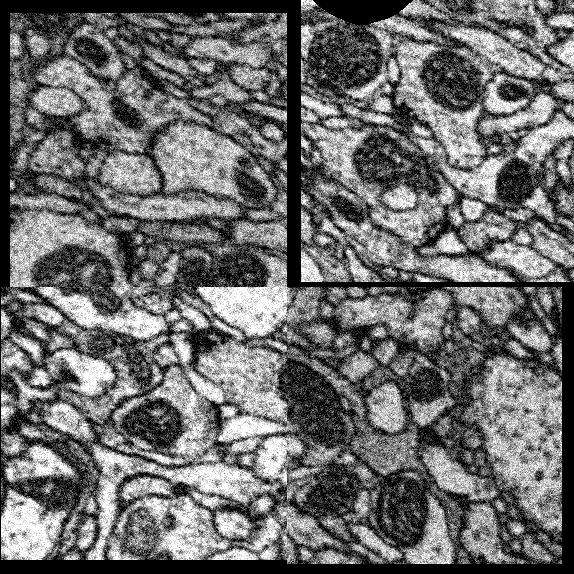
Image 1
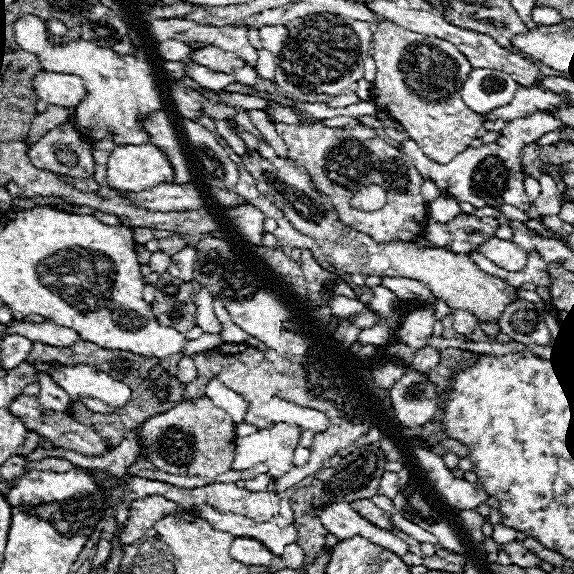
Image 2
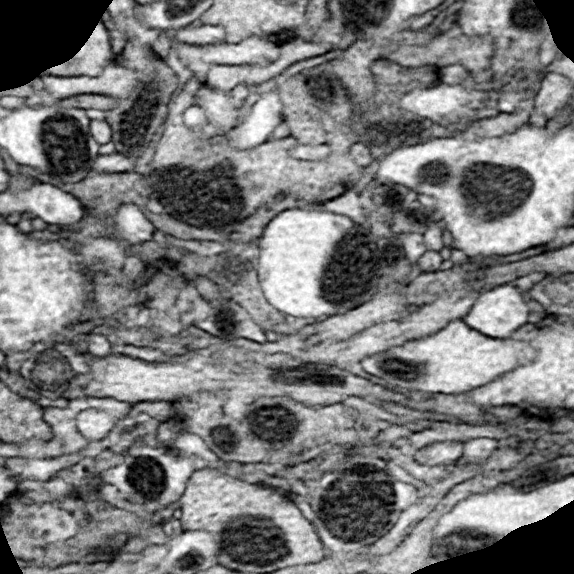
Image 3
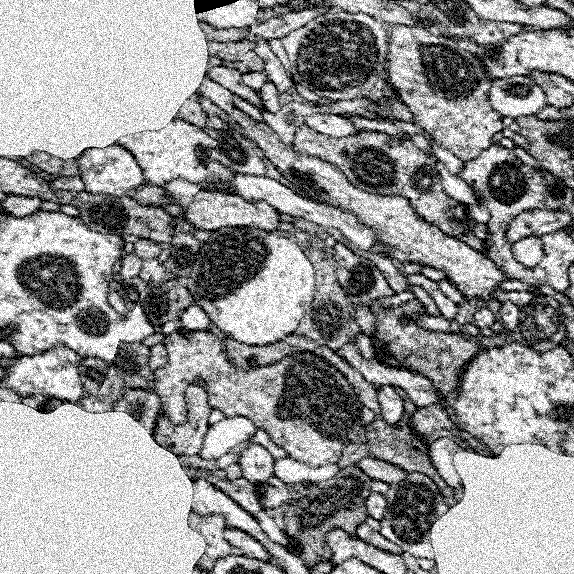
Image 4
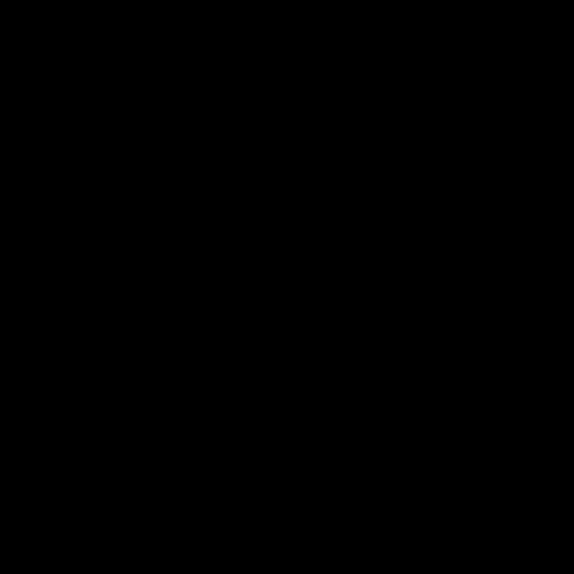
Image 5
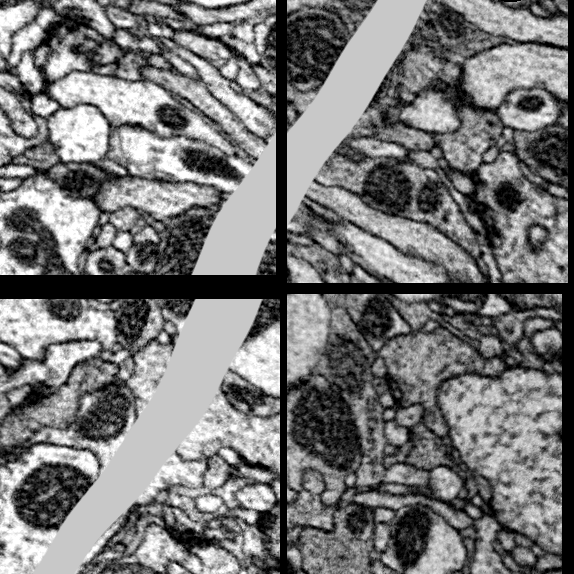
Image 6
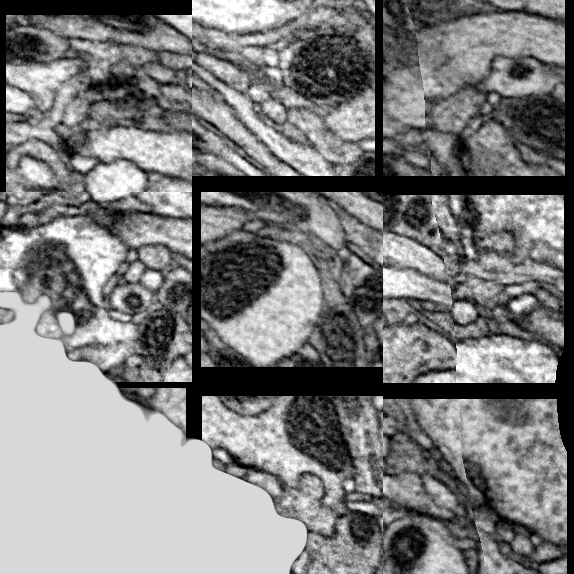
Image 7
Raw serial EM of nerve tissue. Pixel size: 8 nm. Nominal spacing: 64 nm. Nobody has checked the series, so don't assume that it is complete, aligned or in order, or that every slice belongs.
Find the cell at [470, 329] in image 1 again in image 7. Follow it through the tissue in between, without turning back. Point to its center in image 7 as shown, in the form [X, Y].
[464, 312]

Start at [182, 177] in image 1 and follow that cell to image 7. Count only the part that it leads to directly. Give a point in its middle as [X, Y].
[170, 153]

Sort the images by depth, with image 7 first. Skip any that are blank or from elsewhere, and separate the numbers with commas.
7, 6, 4, 3, 2, 1

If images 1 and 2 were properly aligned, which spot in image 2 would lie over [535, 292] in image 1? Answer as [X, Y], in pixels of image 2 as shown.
[535, 291]

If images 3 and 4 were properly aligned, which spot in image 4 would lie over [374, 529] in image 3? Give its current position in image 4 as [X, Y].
[335, 23]

